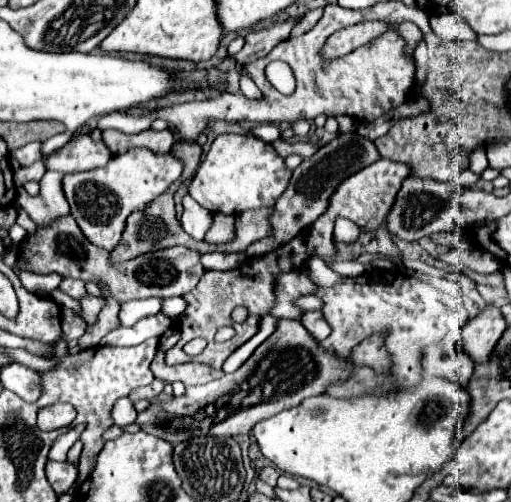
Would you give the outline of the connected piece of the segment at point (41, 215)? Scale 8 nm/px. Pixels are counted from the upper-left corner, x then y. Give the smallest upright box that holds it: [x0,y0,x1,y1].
[17,171,69,227]

